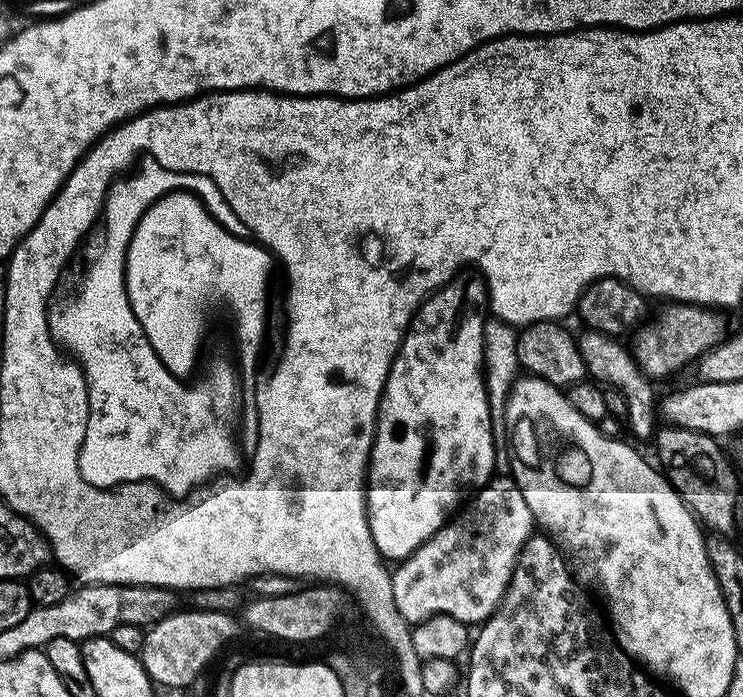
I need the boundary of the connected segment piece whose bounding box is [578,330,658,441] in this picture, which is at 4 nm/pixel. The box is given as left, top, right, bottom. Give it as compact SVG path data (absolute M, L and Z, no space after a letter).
M584 330L584 333L579 333L578 343L587 375L593 376L593 378L591 377L593 381L601 380L601 382L596 381L601 385L619 388L628 403L626 420L632 423L633 434L640 440L651 441L658 427L658 421L656 421L656 416L658 420L658 408L657 405L656 408L652 405L653 381L644 375L635 355L629 349L627 352L620 345L623 343L619 339L610 337L605 332Z

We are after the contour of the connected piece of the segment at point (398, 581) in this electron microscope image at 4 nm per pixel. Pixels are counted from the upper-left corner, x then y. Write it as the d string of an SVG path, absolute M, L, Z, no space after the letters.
M511 478L493 479L471 500L456 521L445 523L392 572L394 606L398 606L405 624L415 626L435 616L449 616L469 626L480 626L505 603L524 544L534 535L530 506Z

